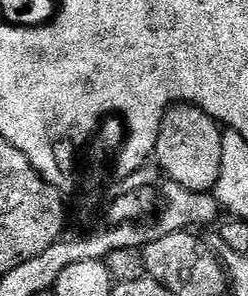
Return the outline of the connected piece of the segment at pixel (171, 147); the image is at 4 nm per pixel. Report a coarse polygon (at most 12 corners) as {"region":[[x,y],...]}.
{"region":[[192,103],[163,114],[153,152],[166,178],[214,192],[223,131]]}

